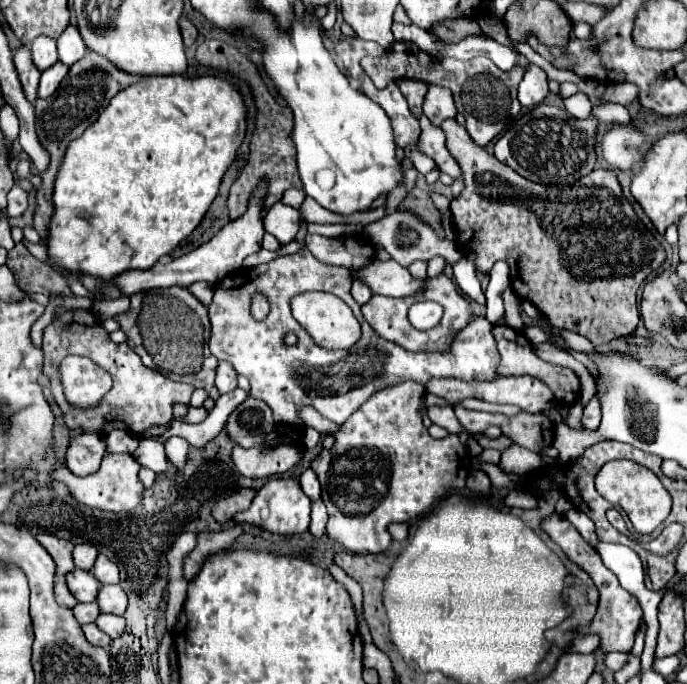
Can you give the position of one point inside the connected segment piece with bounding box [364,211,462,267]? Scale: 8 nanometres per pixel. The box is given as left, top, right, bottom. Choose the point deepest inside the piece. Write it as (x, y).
(407, 239)

